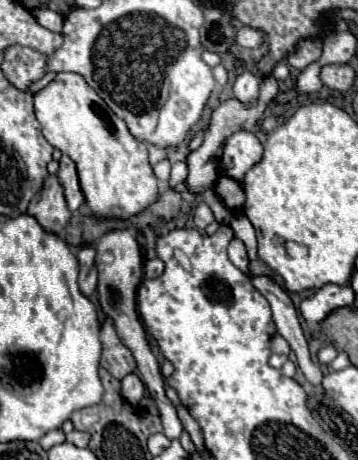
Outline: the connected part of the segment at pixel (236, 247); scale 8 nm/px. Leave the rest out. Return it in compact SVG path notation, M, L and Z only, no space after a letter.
M233 238L233 242L229 244L229 258L231 258L231 262L233 262L239 270L247 272L247 266L249 266L249 256L247 256L245 244L243 244L239 238Z

